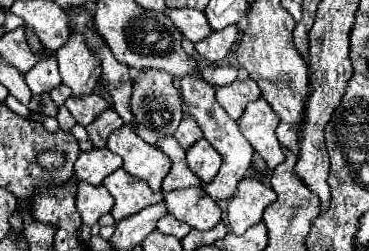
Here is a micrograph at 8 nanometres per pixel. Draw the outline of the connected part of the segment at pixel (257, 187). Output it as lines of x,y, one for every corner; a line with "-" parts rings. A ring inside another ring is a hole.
244,177
238,185
238,193
230,199
230,205
228,205
228,227
236,235
246,233
246,229
260,223
262,211
274,199
276,199
276,193
270,187
266,187
264,183
252,177

